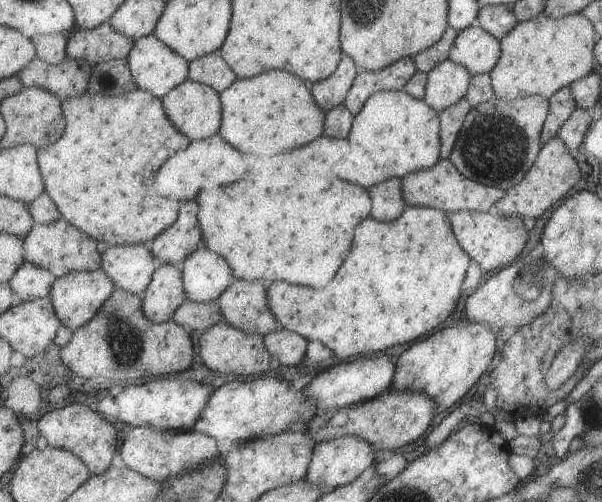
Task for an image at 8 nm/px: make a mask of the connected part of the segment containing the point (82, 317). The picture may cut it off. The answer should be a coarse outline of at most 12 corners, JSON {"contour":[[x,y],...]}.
{"contour":[[101,268],[53,280],[49,299],[62,325],[77,331],[112,294]]}

